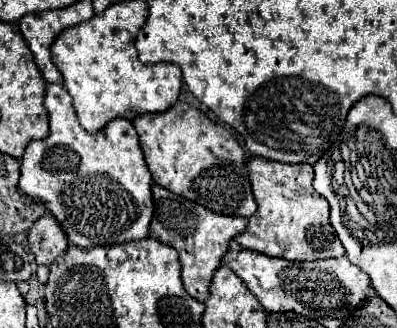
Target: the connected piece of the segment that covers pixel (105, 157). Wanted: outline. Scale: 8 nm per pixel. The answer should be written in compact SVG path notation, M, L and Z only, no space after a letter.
M48 85L46 101L50 115L50 135L42 141L30 141L22 157L20 189L44 203L56 217L68 239L78 247L96 247L112 243L130 243L148 237L148 225L154 215L152 203L152 175L142 155L138 133L128 119L114 119L100 133L86 133L74 113L72 99L64 85Z

